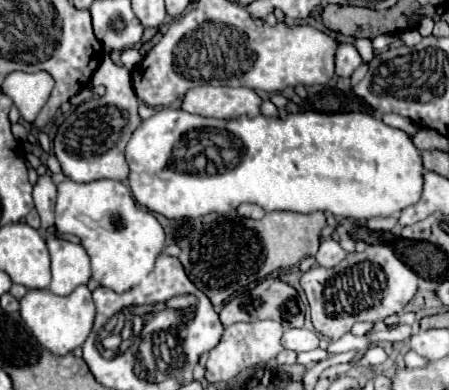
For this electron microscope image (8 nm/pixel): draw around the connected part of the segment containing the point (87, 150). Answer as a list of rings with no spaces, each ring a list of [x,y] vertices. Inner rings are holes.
[[[109,57],[103,59],[99,69],[95,71],[90,86],[102,85],[106,88],[103,97],[95,97],[91,101],[81,103],[67,119],[59,125],[57,135],[53,139],[53,151],[57,161],[61,163],[63,175],[77,183],[89,183],[95,179],[117,179],[125,181],[129,175],[129,167],[123,157],[123,149],[129,141],[129,133],[137,129],[141,123],[137,115],[139,99],[133,93],[132,76],[122,65],[111,63]]]

